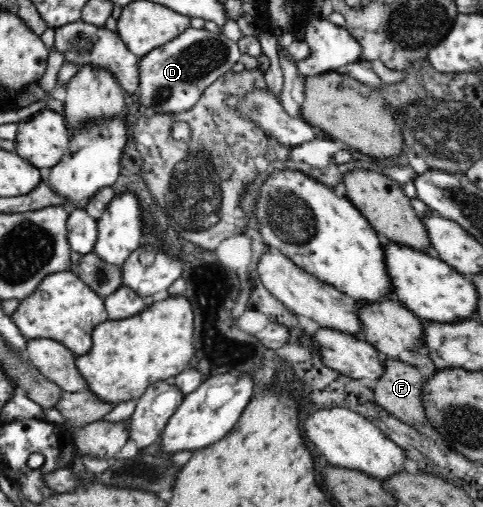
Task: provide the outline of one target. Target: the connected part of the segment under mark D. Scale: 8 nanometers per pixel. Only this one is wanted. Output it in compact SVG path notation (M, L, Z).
M190 26L184 34L139 58L140 104L144 107L152 107L156 114L180 113L192 109L202 97L204 90L221 75L230 72L242 55L238 44L222 33L210 33L205 28L194 29Z

